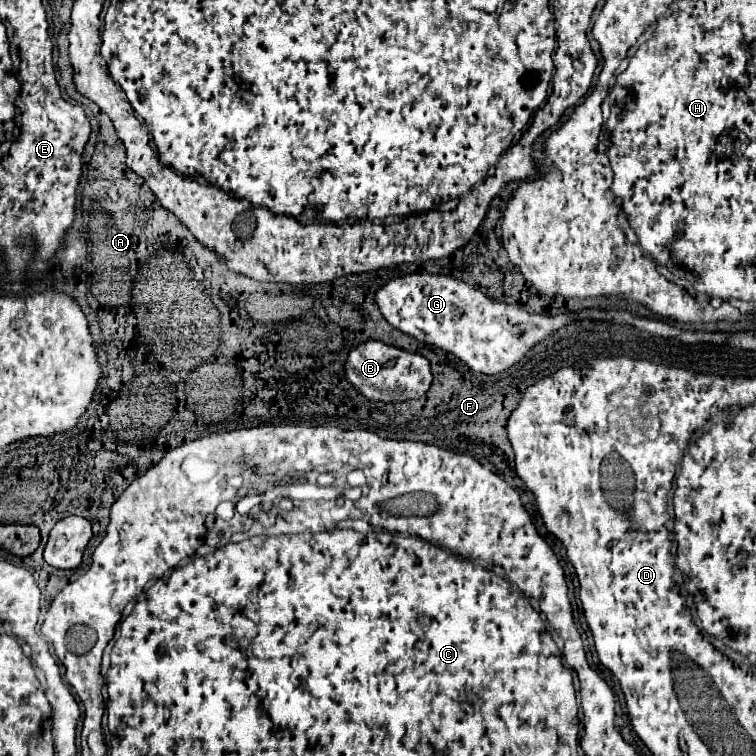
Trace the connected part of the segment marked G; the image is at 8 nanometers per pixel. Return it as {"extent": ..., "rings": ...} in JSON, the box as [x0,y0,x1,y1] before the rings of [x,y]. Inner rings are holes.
{"extent":[374,273,574,375],"rings":[[[412,273],[390,279],[376,291],[374,301],[392,327],[426,345],[436,345],[456,355],[470,369],[486,375],[506,371],[510,365],[520,361],[534,343],[574,320],[567,316],[559,319],[526,313],[524,309],[486,297],[460,279],[430,273]]]}

